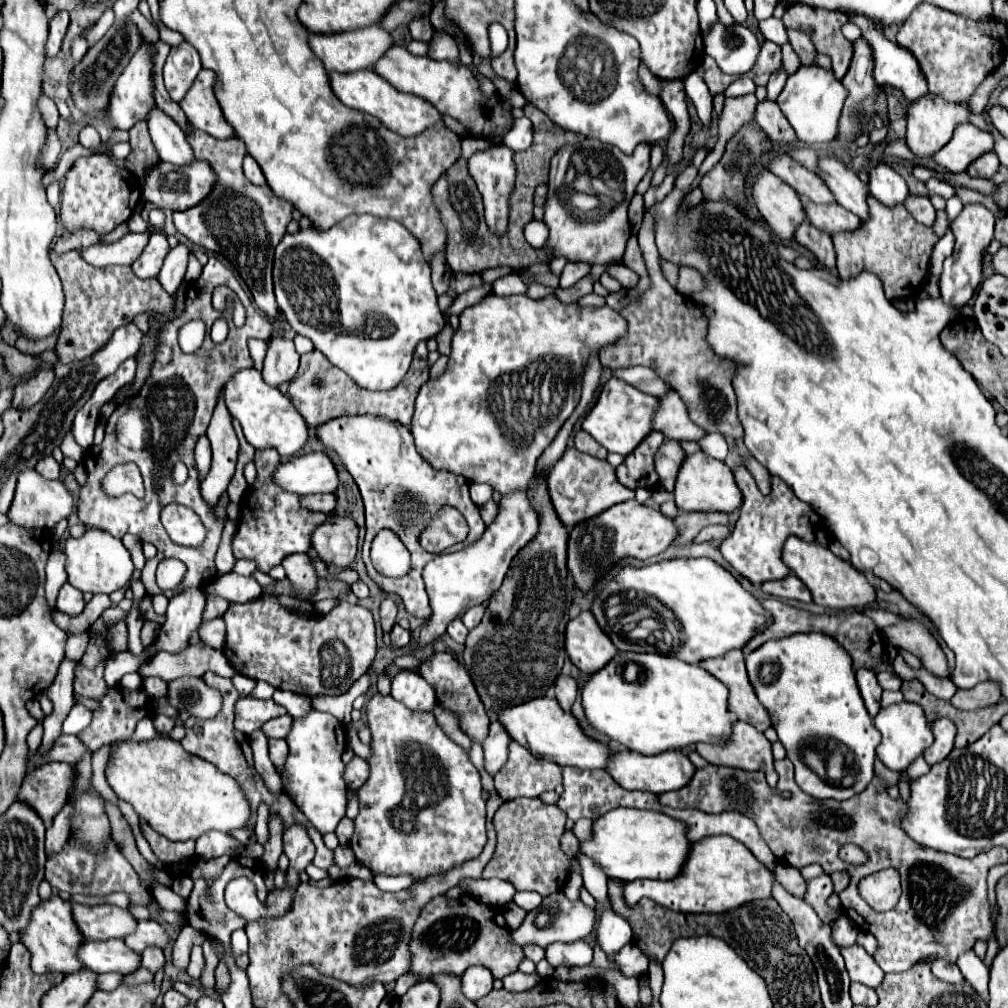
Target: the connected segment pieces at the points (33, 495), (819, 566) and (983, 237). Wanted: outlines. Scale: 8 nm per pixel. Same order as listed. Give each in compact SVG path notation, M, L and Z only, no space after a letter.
M28 469L20 473L16 495L8 511L8 519L10 523L24 529L52 529L60 519L66 519L72 513L72 509L74 509L74 497L62 481L42 479L34 469Z
M788 537L782 547L782 561L788 565L788 569L810 589L812 601L828 607L828 609L846 609L856 607L862 609L870 601L874 601L876 593L874 587L868 583L868 579L850 563L840 557L836 557L828 547L820 543L808 543L800 537Z
M968 203L964 205L962 213L954 219L952 223L952 231L954 231L954 237L956 237L956 245L954 245L954 253L950 257L946 257L944 261L944 269L942 269L942 275L940 275L940 299L950 305L950 307L964 307L976 287L980 285L980 279L982 279L982 263L978 263L978 259L982 257L982 251L990 245L992 237L994 237L994 215L990 209L986 209L984 205L978 205L978 203Z

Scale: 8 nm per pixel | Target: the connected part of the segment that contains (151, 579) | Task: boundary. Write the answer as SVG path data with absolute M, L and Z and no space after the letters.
M148 563L148 567L142 569L142 583L144 583L148 595L158 595L158 593L160 593L160 587L156 585L156 577L154 577L156 565L158 565L158 563Z

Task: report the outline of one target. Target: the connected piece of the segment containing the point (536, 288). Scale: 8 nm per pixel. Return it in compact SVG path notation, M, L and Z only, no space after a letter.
M531 283L526 295L532 299L540 299L554 294L554 291L555 290L550 287L544 287L538 283Z

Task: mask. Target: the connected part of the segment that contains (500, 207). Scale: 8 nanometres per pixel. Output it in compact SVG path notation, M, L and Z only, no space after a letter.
M492 145L484 151L474 153L468 159L468 171L472 175L472 179L478 185L478 191L482 193L484 199L484 209L486 209L486 223L488 227L500 235L504 233L506 225L508 225L508 195L512 193L514 187L514 177L516 177L516 167L512 161L512 151L506 145Z

